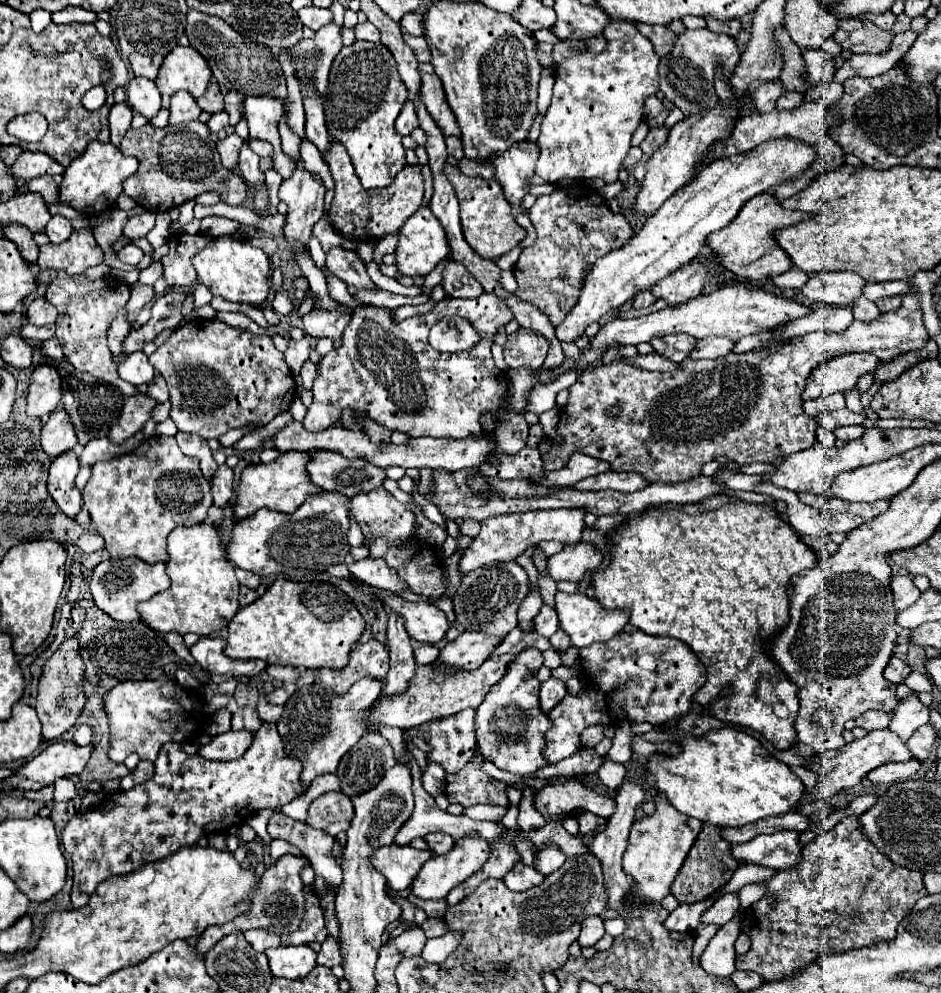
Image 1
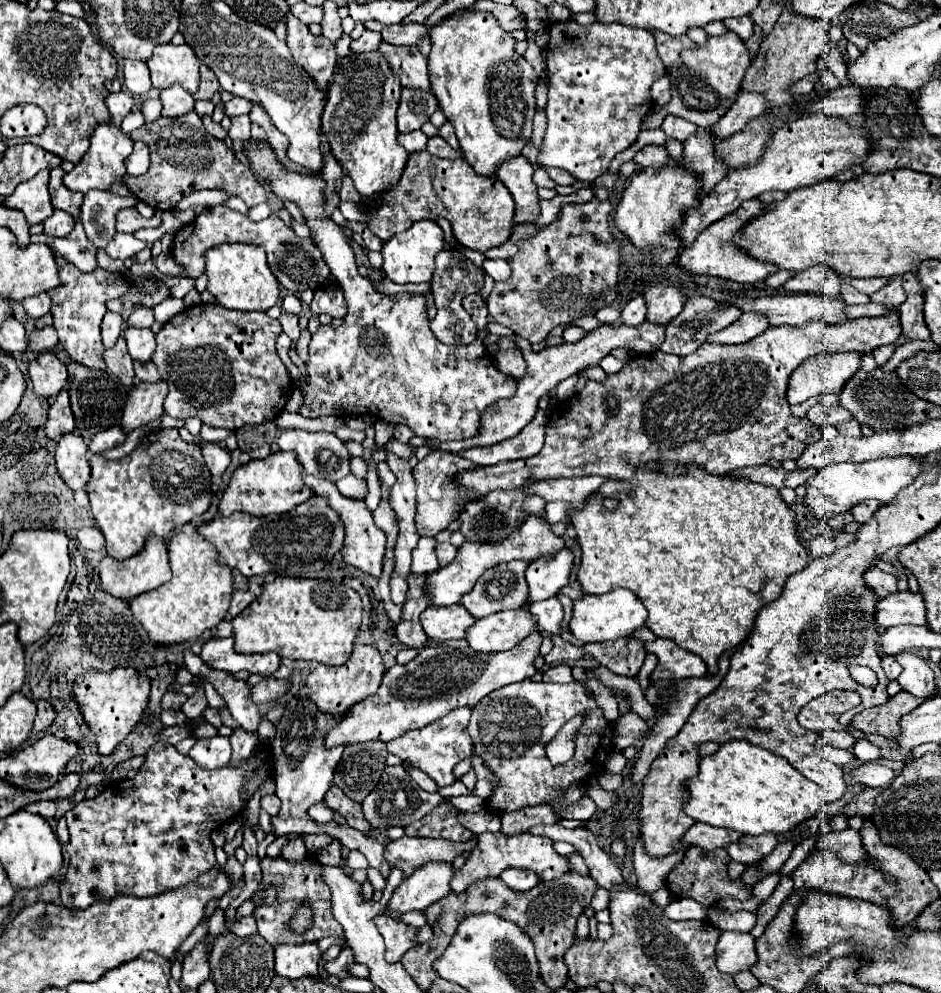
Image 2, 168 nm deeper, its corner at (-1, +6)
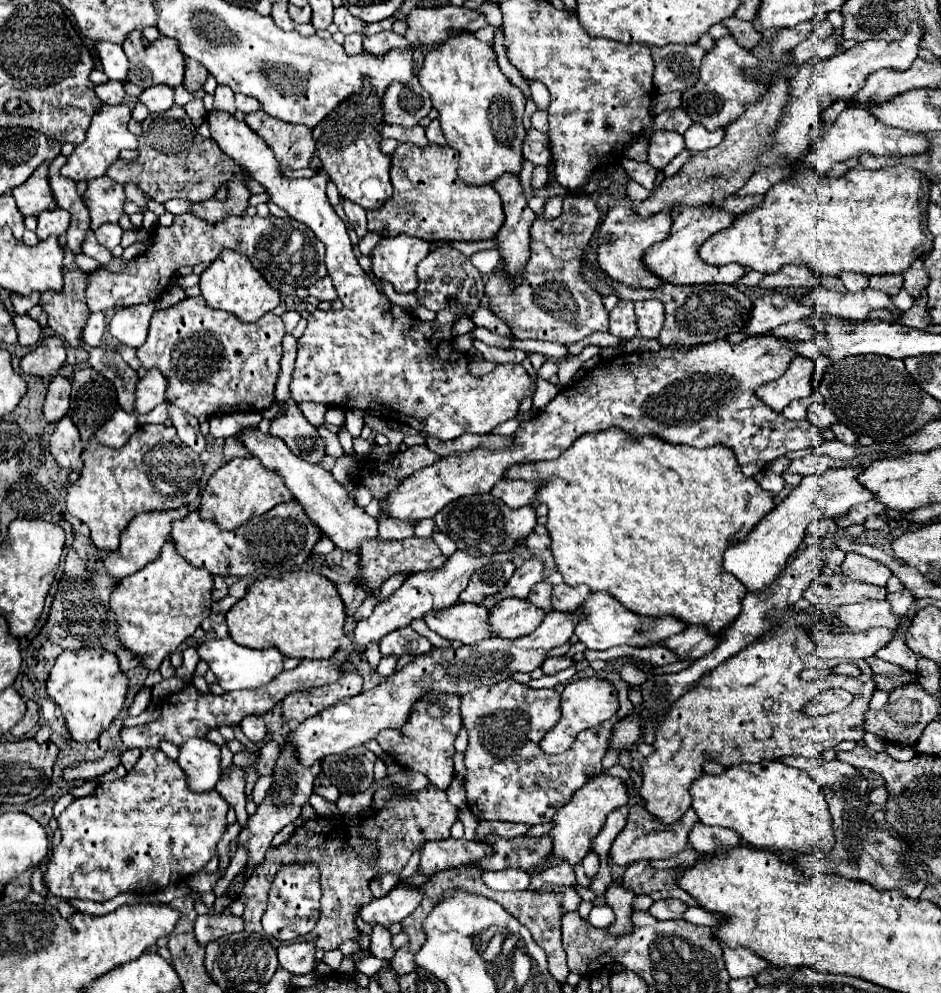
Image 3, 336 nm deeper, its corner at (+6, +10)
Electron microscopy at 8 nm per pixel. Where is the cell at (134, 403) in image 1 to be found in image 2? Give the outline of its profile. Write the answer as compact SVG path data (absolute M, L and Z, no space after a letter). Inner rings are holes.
M141 382L139 386L133 386L123 410L121 428L125 434L131 430L163 416L163 400L167 396L167 382Z

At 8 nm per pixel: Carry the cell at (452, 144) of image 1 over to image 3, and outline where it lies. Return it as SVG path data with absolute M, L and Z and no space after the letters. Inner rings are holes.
M432 120L430 122L430 126L426 128L426 138L428 138L430 144L440 144L440 146L446 144L446 138L442 134L442 128L440 128L440 122L438 120Z

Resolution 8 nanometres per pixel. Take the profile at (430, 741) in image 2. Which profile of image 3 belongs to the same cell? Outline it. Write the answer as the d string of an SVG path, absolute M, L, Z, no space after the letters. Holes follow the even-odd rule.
M428 692L424 694L414 706L412 712L408 716L408 722L402 728L394 728L394 730L384 730L380 732L380 736L376 736L376 742L380 744L380 748L386 754L392 754L400 766L422 772L434 786L446 790L450 786L450 780L454 778L454 764L452 764L452 756L454 756L454 740L458 736L458 730L462 726L462 718L460 718L460 696L448 696L442 694L440 700L444 700L450 708L448 716L444 716L442 720L432 720L426 714L426 700L432 700L434 694Z

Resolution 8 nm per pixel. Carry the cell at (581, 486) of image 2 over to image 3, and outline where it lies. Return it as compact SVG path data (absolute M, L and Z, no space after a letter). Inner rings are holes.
M500 480L500 484L494 484L492 496L508 504L508 508L522 508L532 504L534 494L538 490L536 482L524 482L524 480Z

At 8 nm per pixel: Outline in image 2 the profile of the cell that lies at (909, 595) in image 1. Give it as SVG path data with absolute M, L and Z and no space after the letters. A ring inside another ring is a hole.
M875 566L865 572L865 578L867 578L867 584L875 590L875 594L879 594L879 598L889 596L889 594L899 590L897 588L899 580L893 574L887 574L887 572L883 572L883 570L875 568Z

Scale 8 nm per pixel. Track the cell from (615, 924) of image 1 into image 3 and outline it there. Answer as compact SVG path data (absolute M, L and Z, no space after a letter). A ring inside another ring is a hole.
M594 906L588 916L588 922L596 928L606 928L610 926L612 920L614 920L614 912L608 906Z

